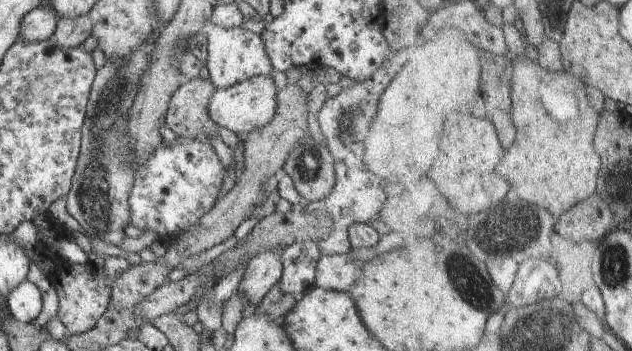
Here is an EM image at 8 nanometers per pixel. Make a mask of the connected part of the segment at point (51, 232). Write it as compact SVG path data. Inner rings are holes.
M35 225L35 228L37 228L37 235L33 249L37 254L39 253L52 263L51 269L46 271L46 275L57 291L59 308L56 316L64 324L68 333L83 334L91 330L99 322L99 319L109 306L113 281L119 274L125 272L130 264L125 259L125 255L105 259L103 268L97 268L90 262L88 264L71 264L49 244L49 240L71 240L72 236L67 232L67 228L64 226L57 228L51 225L49 228Z

